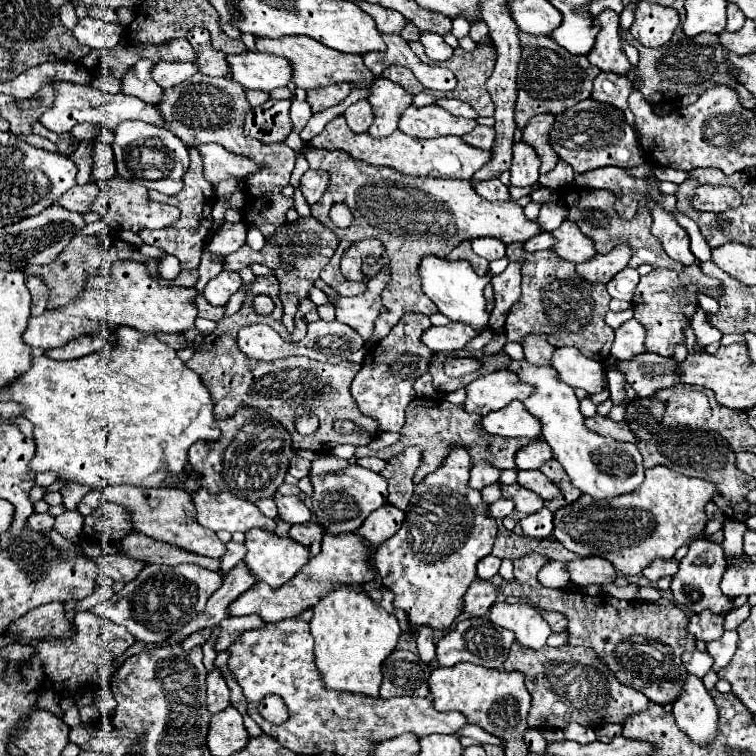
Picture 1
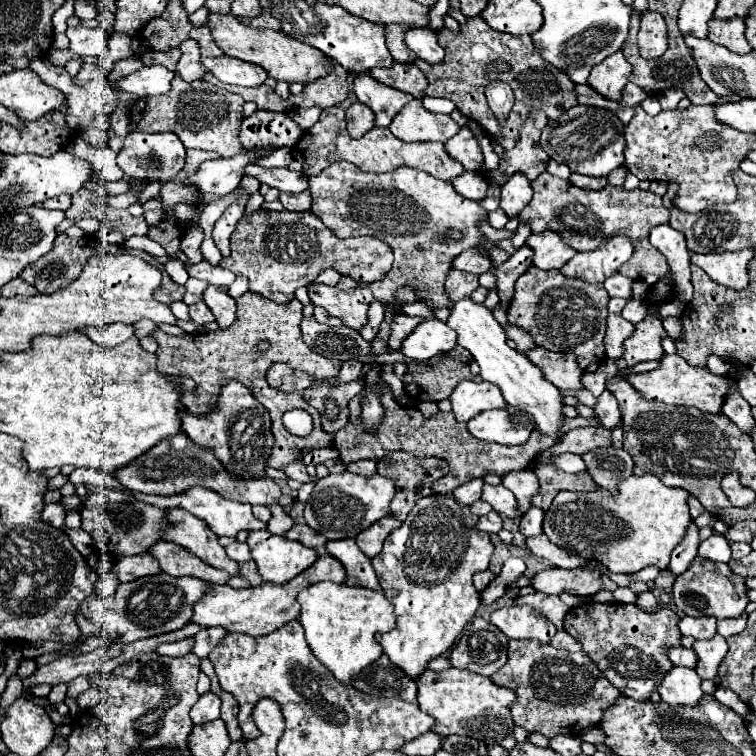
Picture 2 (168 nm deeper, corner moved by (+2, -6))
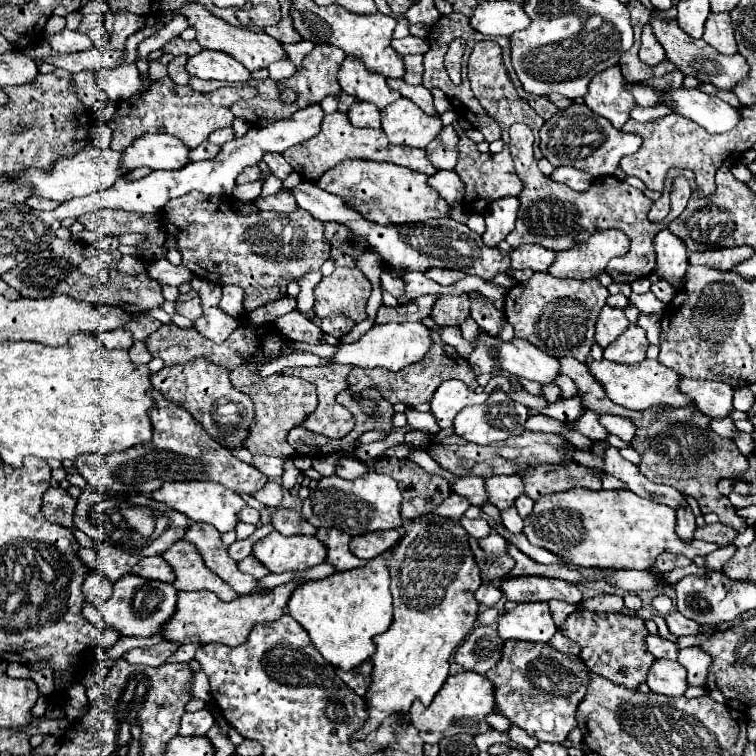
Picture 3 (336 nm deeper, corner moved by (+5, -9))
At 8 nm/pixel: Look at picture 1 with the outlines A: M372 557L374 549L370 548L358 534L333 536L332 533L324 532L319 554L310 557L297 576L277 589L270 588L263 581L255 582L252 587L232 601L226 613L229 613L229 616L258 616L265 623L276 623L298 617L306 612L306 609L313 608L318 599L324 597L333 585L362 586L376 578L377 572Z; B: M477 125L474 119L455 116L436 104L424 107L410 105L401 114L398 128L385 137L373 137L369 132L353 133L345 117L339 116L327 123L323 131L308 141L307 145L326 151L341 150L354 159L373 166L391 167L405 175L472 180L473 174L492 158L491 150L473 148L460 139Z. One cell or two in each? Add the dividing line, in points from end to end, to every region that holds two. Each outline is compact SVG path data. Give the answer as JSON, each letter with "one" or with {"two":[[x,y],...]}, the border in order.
{"A":"one","B":{"two":[[398,129],[416,138],[433,138],[441,135],[456,135],[459,138]]}}

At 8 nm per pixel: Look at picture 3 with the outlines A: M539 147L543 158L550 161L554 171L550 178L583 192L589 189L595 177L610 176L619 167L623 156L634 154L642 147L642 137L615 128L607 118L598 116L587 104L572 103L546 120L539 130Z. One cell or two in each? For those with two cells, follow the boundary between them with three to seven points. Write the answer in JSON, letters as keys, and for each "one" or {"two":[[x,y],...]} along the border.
{"A":{"two":[[555,167],[572,165],[585,171],[593,178]]}}

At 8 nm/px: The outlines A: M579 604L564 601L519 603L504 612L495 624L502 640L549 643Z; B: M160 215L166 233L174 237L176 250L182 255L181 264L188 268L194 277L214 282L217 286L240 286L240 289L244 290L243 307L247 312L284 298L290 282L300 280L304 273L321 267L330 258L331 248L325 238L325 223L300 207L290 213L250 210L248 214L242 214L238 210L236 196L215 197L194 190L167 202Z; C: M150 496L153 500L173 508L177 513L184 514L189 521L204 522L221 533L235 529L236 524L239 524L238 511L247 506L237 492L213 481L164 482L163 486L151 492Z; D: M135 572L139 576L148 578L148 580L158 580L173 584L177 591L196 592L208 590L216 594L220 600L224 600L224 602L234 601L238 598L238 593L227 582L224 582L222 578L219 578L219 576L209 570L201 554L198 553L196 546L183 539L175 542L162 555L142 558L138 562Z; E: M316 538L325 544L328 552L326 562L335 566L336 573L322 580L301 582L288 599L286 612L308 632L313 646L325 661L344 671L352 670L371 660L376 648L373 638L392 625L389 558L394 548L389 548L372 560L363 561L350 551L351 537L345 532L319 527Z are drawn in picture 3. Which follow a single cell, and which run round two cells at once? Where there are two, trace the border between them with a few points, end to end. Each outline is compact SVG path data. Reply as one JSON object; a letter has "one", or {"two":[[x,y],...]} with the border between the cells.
{"A":{"two":[[547,602],[553,622],[559,627]]},"B":"one","C":"one","D":{"two":[[160,555],[173,569],[175,574],[173,583]]},"E":{"two":[[365,561],[358,567],[336,571]]}}

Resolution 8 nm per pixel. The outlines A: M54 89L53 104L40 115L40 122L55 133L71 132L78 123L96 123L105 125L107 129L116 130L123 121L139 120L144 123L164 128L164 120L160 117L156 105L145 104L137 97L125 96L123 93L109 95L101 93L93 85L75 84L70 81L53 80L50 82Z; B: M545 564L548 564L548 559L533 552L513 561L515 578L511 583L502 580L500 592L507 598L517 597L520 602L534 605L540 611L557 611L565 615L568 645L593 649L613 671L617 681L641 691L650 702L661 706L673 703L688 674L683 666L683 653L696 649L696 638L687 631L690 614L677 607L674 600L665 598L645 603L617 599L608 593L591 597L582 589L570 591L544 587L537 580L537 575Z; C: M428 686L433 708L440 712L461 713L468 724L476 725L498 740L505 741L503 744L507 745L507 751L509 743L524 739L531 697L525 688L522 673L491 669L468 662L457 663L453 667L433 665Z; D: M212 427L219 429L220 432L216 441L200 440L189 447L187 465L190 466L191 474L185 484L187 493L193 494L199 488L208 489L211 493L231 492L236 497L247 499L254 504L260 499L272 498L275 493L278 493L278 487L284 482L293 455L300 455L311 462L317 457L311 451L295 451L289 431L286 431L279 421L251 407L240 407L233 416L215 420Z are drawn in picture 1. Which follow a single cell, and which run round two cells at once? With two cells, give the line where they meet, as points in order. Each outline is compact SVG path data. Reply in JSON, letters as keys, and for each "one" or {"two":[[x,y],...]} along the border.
{"A":"one","B":"one","C":"one","D":"one"}

